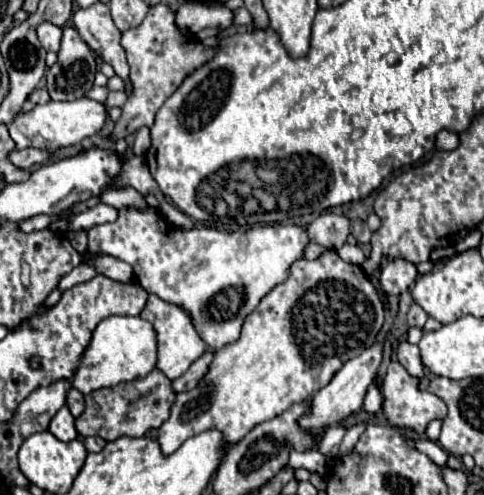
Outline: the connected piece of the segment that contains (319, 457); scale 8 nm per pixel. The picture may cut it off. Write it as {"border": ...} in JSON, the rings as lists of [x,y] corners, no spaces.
{"border":[[[290,447],[290,456],[287,467],[292,469],[304,468],[311,473],[319,473],[320,476],[325,476],[328,473],[328,459],[324,457],[318,450],[310,450],[305,453],[299,453]]]}

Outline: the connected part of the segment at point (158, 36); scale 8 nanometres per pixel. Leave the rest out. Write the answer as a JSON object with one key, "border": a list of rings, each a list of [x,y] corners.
{"border":[[[154,5],[144,17],[142,25],[124,31],[122,47],[126,49],[128,55],[132,93],[126,105],[122,107],[122,115],[116,121],[114,131],[110,135],[114,141],[136,133],[140,127],[150,127],[154,123],[156,111],[182,85],[184,77],[190,75],[194,69],[202,67],[206,61],[210,61],[210,57],[214,57],[214,49],[218,49],[218,47],[204,47],[198,39],[194,37],[190,39],[178,33],[174,13],[166,5]]]}

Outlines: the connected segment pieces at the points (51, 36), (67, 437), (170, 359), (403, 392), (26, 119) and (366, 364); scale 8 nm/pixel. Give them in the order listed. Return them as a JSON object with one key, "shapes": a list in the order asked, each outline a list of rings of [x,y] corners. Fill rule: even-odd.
{"shapes":[[[[42,23],[38,25],[38,39],[46,51],[58,51],[60,41],[62,41],[62,29],[52,25],[52,23]]],[[[66,405],[52,417],[48,431],[50,431],[52,435],[56,435],[60,441],[72,441],[72,439],[78,437],[76,427],[74,427],[74,417],[72,417],[72,413],[66,409]]],[[[150,295],[140,317],[146,319],[148,323],[152,323],[152,327],[156,331],[156,341],[158,341],[156,369],[160,369],[168,379],[178,379],[206,351],[206,345],[194,331],[194,325],[190,321],[188,313],[184,313],[180,307],[166,303],[156,295]]],[[[392,361],[388,365],[388,373],[384,377],[384,385],[382,385],[382,413],[384,419],[398,427],[398,429],[408,429],[416,435],[424,435],[428,423],[432,419],[444,419],[446,417],[446,403],[436,397],[430,391],[422,391],[420,389],[420,381],[418,377],[410,377],[410,373],[406,373],[406,369],[398,363]]],[[[88,97],[74,99],[74,101],[48,101],[46,105],[36,105],[28,113],[18,113],[16,119],[8,125],[10,137],[16,143],[16,149],[26,149],[26,147],[38,147],[38,149],[48,149],[56,151],[60,147],[76,145],[82,139],[98,133],[106,121],[106,105],[92,101]]],[[[386,337],[384,341],[380,343],[374,343],[370,349],[366,349],[362,355],[358,355],[356,359],[350,359],[346,361],[346,365],[342,365],[342,369],[338,369],[338,373],[334,373],[334,377],[330,379],[328,385],[324,385],[318,393],[314,393],[312,401],[310,401],[310,409],[298,419],[298,427],[306,433],[312,435],[312,439],[320,439],[328,427],[332,425],[340,425],[344,423],[346,419],[350,419],[352,415],[356,415],[360,409],[362,409],[362,401],[364,401],[364,395],[374,379],[374,375],[378,373],[378,367],[380,367],[380,361],[384,357],[384,343],[388,341],[390,337]]]]}

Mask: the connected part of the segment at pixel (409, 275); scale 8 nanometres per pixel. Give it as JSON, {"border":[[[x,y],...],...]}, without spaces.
{"border":[[[398,257],[398,259],[392,259],[386,267],[382,267],[378,279],[380,279],[386,295],[400,295],[410,289],[410,285],[416,281],[416,277],[418,277],[416,265]]]}

